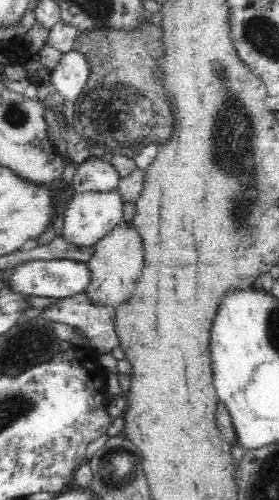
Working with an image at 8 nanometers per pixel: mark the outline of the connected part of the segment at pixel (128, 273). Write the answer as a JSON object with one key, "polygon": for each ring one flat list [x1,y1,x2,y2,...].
{"polygon":[[121,220,104,239,94,245,94,254,87,261,90,268,90,285,82,293,88,295,94,304,103,307,122,307,133,294,137,279,143,268,144,249,142,237,132,225]]}

